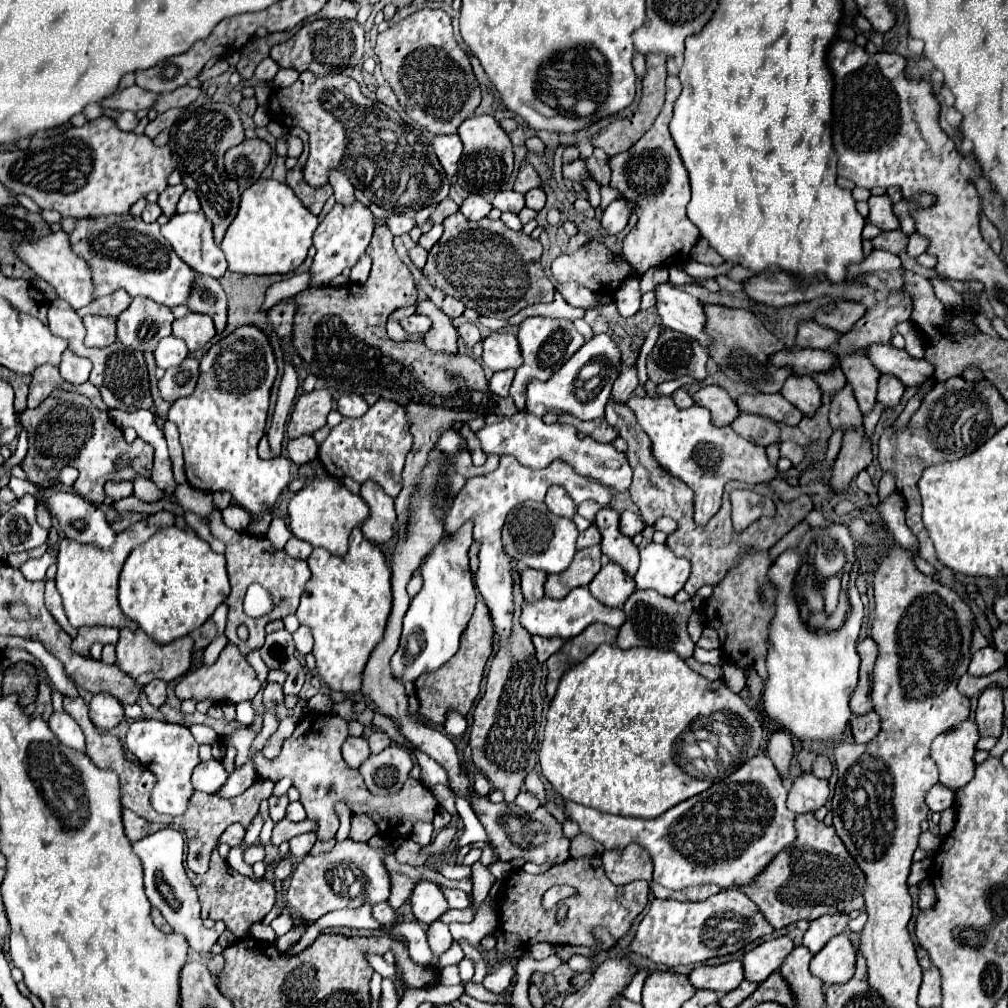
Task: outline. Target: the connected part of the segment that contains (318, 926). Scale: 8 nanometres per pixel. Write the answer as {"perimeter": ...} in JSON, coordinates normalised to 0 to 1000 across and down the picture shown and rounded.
{"perimeter":[[[360,898],[356,902],[344,902],[344,904],[330,904],[330,906],[324,906],[322,910],[318,910],[314,916],[307,918],[307,922],[301,926],[299,934],[289,939],[285,943],[285,947],[295,947],[299,945],[301,941],[307,939],[307,936],[320,924],[326,924],[326,922],[332,922],[332,920],[350,920],[350,922],[376,922],[374,914],[370,912],[368,908],[369,899]]]}

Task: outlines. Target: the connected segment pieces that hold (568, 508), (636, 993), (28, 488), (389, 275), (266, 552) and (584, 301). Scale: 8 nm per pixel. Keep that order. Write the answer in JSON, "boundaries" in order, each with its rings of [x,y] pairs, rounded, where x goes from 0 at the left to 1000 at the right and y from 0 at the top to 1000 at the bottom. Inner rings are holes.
{"boundaries":[[[[547,481],[545,483],[545,489],[543,489],[543,493],[541,493],[541,501],[545,503],[545,507],[547,509],[551,509],[551,511],[555,511],[555,513],[568,513],[568,509],[570,509],[570,499],[568,499],[568,495],[563,491],[563,487],[561,485],[557,485],[555,481]]],[[[634,961],[632,967],[628,969],[628,973],[618,983],[618,989],[628,993],[628,995],[636,995],[636,979],[638,979],[638,973],[640,973],[642,967],[644,967],[644,961]]],[[[11,473],[11,477],[9,477],[9,485],[15,489],[17,495],[21,495],[23,491],[33,491],[35,497],[41,497],[41,487],[39,487],[39,483],[33,481],[33,479],[29,479],[29,477]]],[[[382,225],[372,227],[363,251],[368,253],[370,265],[368,265],[368,273],[362,279],[362,283],[346,279],[338,285],[328,285],[328,283],[311,285],[311,287],[305,287],[305,289],[291,295],[299,297],[291,297],[295,308],[291,318],[289,338],[295,346],[295,350],[299,352],[299,356],[307,362],[309,370],[313,374],[316,374],[318,380],[326,388],[354,390],[354,392],[372,390],[376,394],[394,398],[402,406],[402,410],[406,410],[406,428],[410,430],[410,445],[406,447],[404,457],[402,457],[400,485],[398,485],[396,493],[392,495],[392,505],[394,505],[394,513],[396,513],[396,519],[398,519],[396,521],[396,531],[400,531],[400,521],[404,519],[402,505],[408,499],[408,489],[414,481],[414,475],[416,475],[416,469],[418,469],[420,461],[424,459],[424,451],[434,439],[434,430],[438,430],[438,426],[447,426],[451,420],[463,420],[471,414],[481,414],[481,412],[487,412],[487,410],[503,414],[503,412],[513,410],[513,404],[511,404],[507,394],[493,394],[485,386],[479,364],[475,360],[471,360],[467,354],[463,354],[463,352],[445,354],[443,350],[430,350],[420,342],[420,338],[394,340],[384,332],[384,326],[382,326],[384,314],[396,305],[410,303],[414,299],[414,285],[410,281],[408,269],[394,255],[394,251],[390,247],[390,233],[388,233],[386,227],[382,227]]],[[[209,507],[207,511],[201,513],[209,525],[209,531],[223,537],[225,545],[223,545],[223,555],[225,555],[225,566],[227,566],[227,578],[229,578],[229,588],[227,592],[223,594],[225,602],[227,602],[227,610],[225,610],[225,624],[223,624],[223,630],[225,634],[237,642],[237,646],[241,650],[253,646],[253,644],[259,644],[261,638],[263,638],[263,620],[267,616],[273,616],[273,614],[283,614],[285,610],[293,608],[295,606],[295,600],[297,600],[297,592],[303,584],[303,578],[307,576],[309,568],[307,568],[307,563],[305,563],[305,557],[295,557],[287,551],[283,551],[281,547],[273,547],[273,543],[269,541],[269,537],[265,533],[251,533],[245,528],[231,527],[227,525],[219,515],[217,515],[217,507]],[[249,578],[257,578],[261,580],[269,590],[271,590],[271,596],[273,596],[273,604],[259,612],[259,614],[247,614],[243,608],[241,608],[241,592],[243,592],[243,586]],[[237,620],[245,620],[247,624],[247,634],[245,636],[239,636],[235,632],[235,622]]],[[[555,281],[555,283],[551,283],[551,289],[557,291],[557,295],[568,305],[588,307],[594,303],[594,295],[588,289],[576,285],[572,281]]]]}

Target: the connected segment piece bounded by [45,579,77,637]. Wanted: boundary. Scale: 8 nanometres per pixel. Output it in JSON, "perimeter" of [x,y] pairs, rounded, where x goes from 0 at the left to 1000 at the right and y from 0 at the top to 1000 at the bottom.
{"perimeter":[[[47,576],[45,580],[45,602],[51,606],[51,610],[55,612],[55,616],[63,622],[63,626],[66,626],[70,632],[76,630],[76,624],[72,624],[64,612],[64,606],[63,606],[63,600],[61,600],[61,590],[55,582],[55,576]]]}

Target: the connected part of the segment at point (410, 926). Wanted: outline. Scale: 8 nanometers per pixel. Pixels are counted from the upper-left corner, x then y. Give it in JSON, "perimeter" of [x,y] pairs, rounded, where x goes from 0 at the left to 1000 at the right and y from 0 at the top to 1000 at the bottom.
{"perimeter":[[[396,914],[390,920],[378,920],[378,922],[382,926],[386,926],[388,930],[402,934],[402,938],[406,941],[406,947],[408,947],[408,951],[414,957],[426,957],[426,953],[428,953],[428,941],[424,938],[424,928],[422,928],[420,920],[414,914],[410,914],[410,916]]]}

